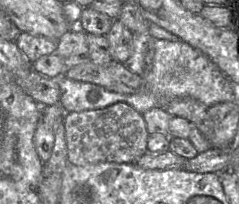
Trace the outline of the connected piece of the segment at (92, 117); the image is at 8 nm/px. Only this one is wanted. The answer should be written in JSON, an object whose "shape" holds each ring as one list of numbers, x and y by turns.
{"shape":[[125,103,89,111,68,112,64,118,67,159,73,165,133,163,147,152,149,134,142,114]]}

